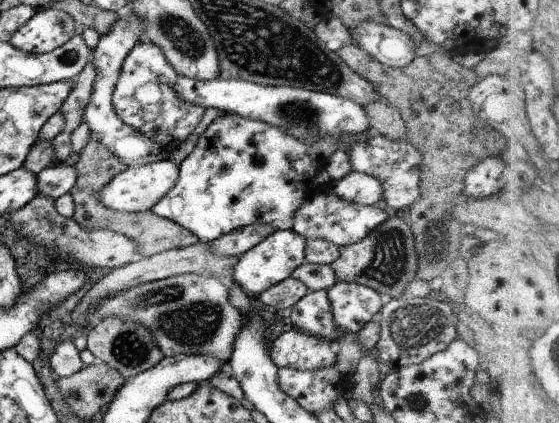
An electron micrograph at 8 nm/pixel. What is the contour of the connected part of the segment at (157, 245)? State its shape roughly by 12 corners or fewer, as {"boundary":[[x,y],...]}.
{"boundary":[[90,135],[73,165],[73,221],[136,243],[141,257],[198,239],[171,220],[106,208],[98,191],[127,166]]}

